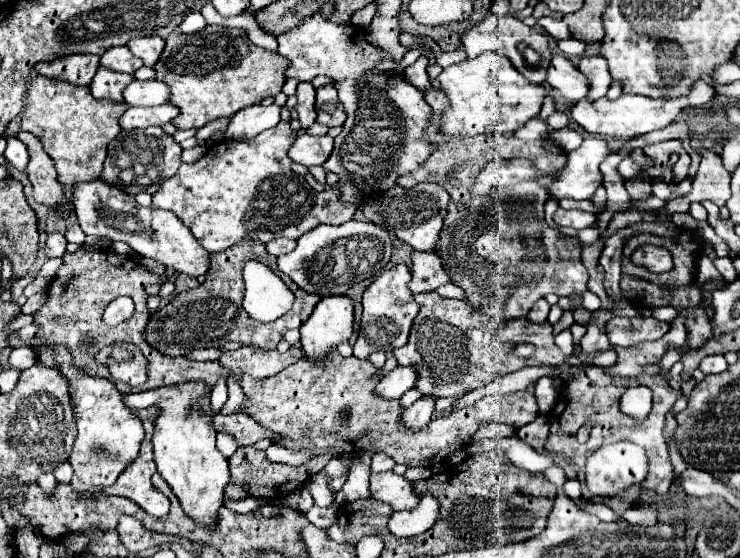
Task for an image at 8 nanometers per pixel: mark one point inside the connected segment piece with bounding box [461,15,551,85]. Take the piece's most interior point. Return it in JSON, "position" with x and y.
{"position":[504,35]}

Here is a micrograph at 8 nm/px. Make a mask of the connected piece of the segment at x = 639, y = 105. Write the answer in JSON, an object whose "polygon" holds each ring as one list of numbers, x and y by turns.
{"polygon":[[695,81,691,91,683,97,677,99,651,99,651,97,643,97,643,95,621,95,619,99,607,99,601,97,593,103,589,103,587,99,581,99,577,105,571,107,571,115,573,119,589,133,593,135,601,135,601,137,637,137,643,133,651,133,655,129,663,129,667,125,671,125,675,121,675,117,679,113,683,113,685,109,705,109,713,99,717,97,715,87,711,87,705,81]]}

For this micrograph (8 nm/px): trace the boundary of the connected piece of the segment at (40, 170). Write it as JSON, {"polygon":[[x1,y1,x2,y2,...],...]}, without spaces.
{"polygon":[[19,133,17,139,21,139,27,145,31,155,27,171,29,171,29,181,33,185,33,199,37,203,43,203,55,209,59,219,69,217,65,191,63,191,63,185,59,185,57,181,57,171,53,167,51,157,43,151,43,145,31,133]]}

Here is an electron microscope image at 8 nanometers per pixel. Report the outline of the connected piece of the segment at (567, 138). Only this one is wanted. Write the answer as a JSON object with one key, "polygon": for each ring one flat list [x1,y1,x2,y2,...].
{"polygon":[[561,129,561,131,551,131,551,139,559,145,559,147,563,147,565,151,573,151,573,149,577,149,579,145,581,145,581,135,577,133,577,131,573,131,573,129]]}

